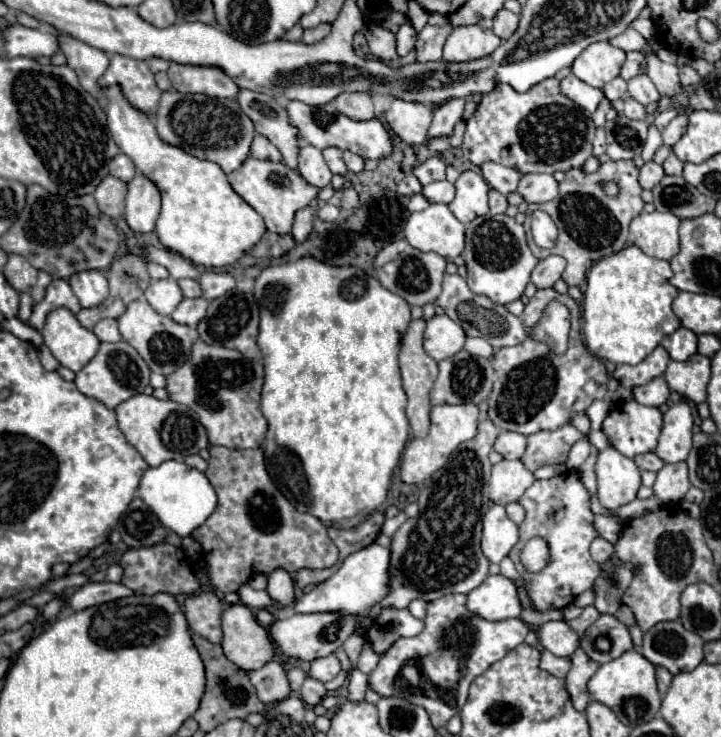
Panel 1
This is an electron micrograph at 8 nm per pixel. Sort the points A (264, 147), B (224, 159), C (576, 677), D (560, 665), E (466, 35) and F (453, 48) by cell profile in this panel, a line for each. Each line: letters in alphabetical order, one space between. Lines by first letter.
A
B
C
D
E F

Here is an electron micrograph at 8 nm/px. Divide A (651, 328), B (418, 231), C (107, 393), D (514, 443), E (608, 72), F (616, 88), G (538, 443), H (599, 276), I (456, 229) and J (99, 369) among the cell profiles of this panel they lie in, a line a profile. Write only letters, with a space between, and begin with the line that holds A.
A H
B I
C J
D
E
F
G

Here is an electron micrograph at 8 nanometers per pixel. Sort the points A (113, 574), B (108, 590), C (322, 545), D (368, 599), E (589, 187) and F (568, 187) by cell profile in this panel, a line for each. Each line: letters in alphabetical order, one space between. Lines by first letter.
A
B
C
D
E F

